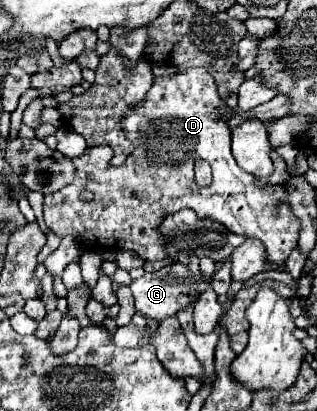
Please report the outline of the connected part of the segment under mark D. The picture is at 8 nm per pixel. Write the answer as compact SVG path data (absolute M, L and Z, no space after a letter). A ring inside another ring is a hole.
M191 67L185 73L175 73L169 77L165 75L155 77L153 87L147 91L145 99L129 107L121 119L121 123L125 123L125 129L129 129L129 139L135 143L135 151L127 157L127 161L121 167L111 165L109 147L89 147L81 157L73 159L73 165L77 167L75 181L59 189L57 193L51 193L49 197L45 197L43 217L47 227L59 237L73 235L77 241L83 241L83 245L89 249L107 245L115 249L135 251L143 261L157 261L165 257L165 251L163 251L165 241L161 241L161 235L157 233L157 225L161 223L165 213L173 213L189 207L199 217L217 221L235 235L241 235L247 239L259 239L265 245L267 261L277 267L283 267L285 259L297 247L301 223L289 205L289 193L285 185L259 187L255 183L255 177L245 173L237 165L235 157L231 155L231 131L223 121L223 117L217 113L217 107L221 105L223 101L217 93L213 77L203 67ZM195 157L209 161L213 167L213 181L209 187L199 187L195 183L195 173L193 173ZM93 183L97 185L97 191L93 193L93 199L85 201L81 193L91 191L89 185Z

